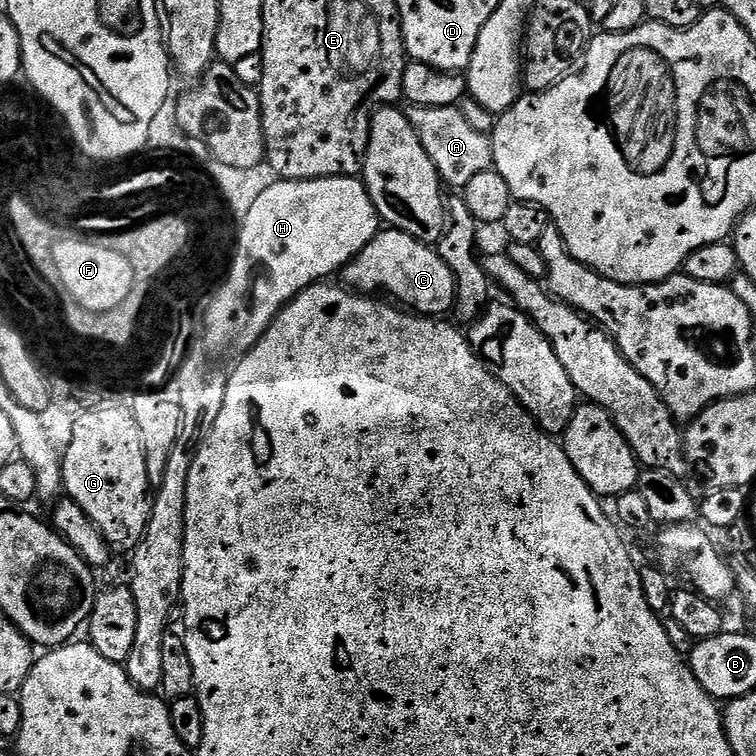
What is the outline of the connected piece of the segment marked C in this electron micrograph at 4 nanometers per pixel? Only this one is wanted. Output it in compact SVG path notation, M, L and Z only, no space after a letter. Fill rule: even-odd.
M391 226L376 233L374 239L342 269L343 276L343 283L349 289L361 294L376 294L379 288L385 288L401 300L401 305L409 304L404 306L421 316L440 318L456 306L454 274L450 274L450 266L442 262L439 251Z

